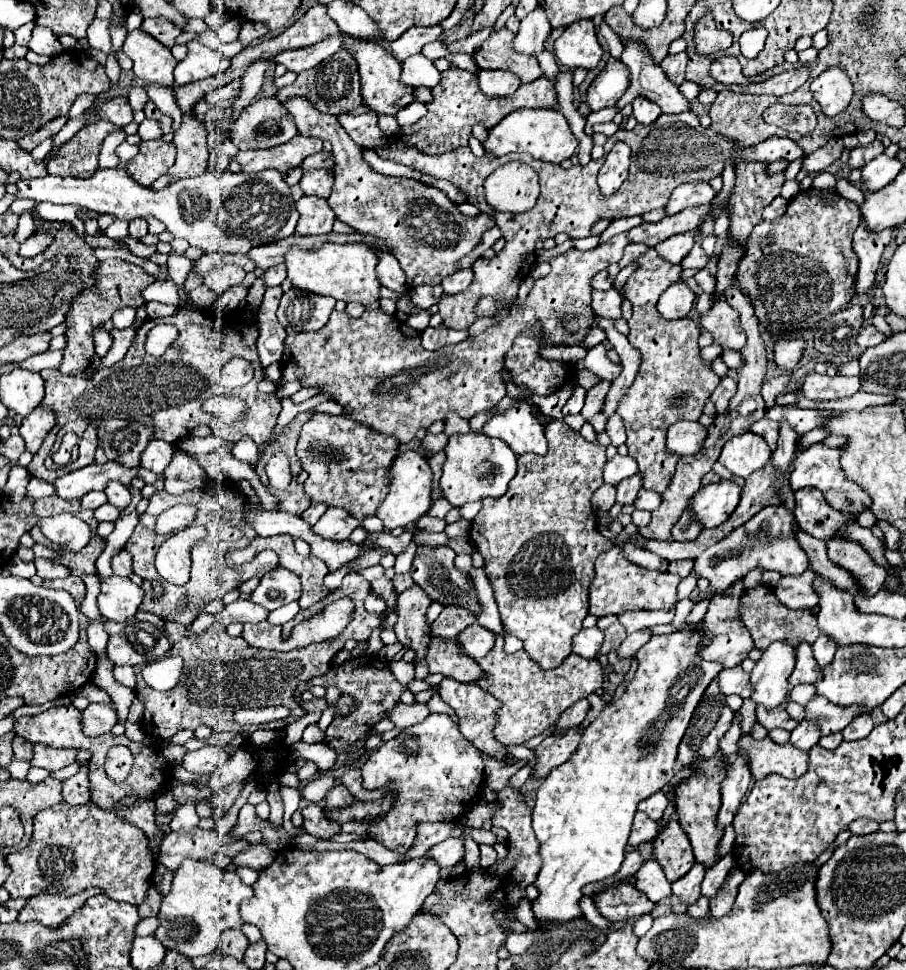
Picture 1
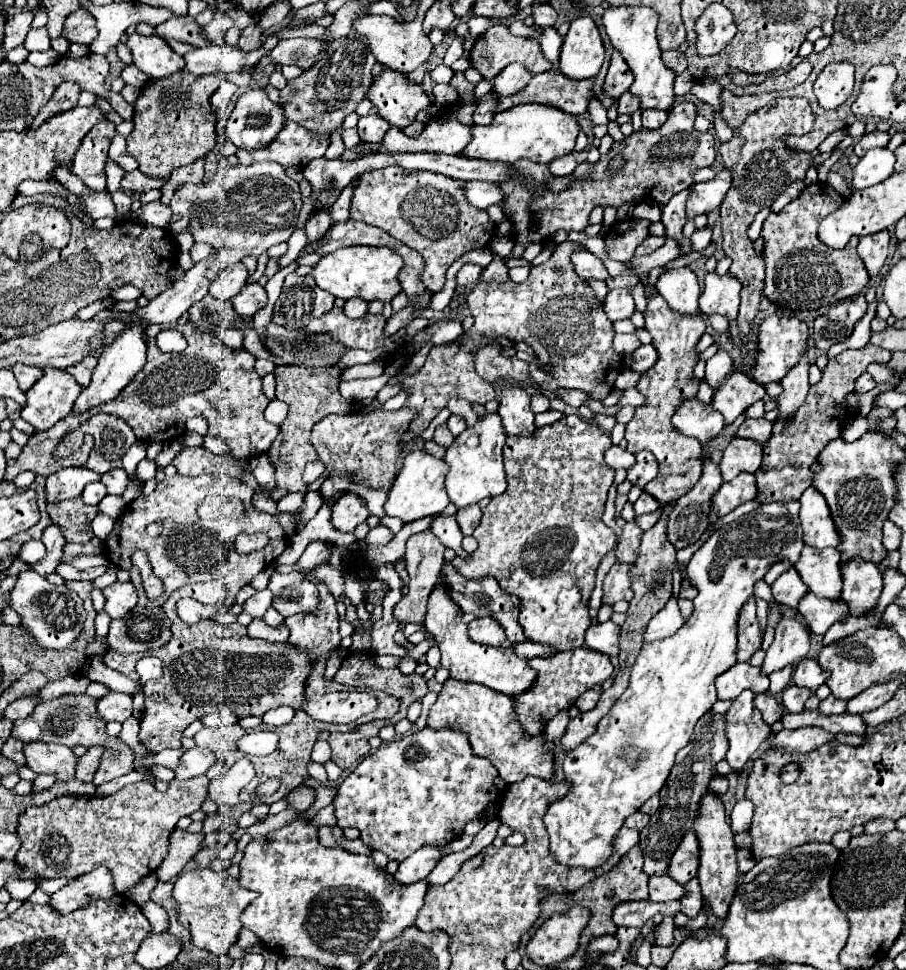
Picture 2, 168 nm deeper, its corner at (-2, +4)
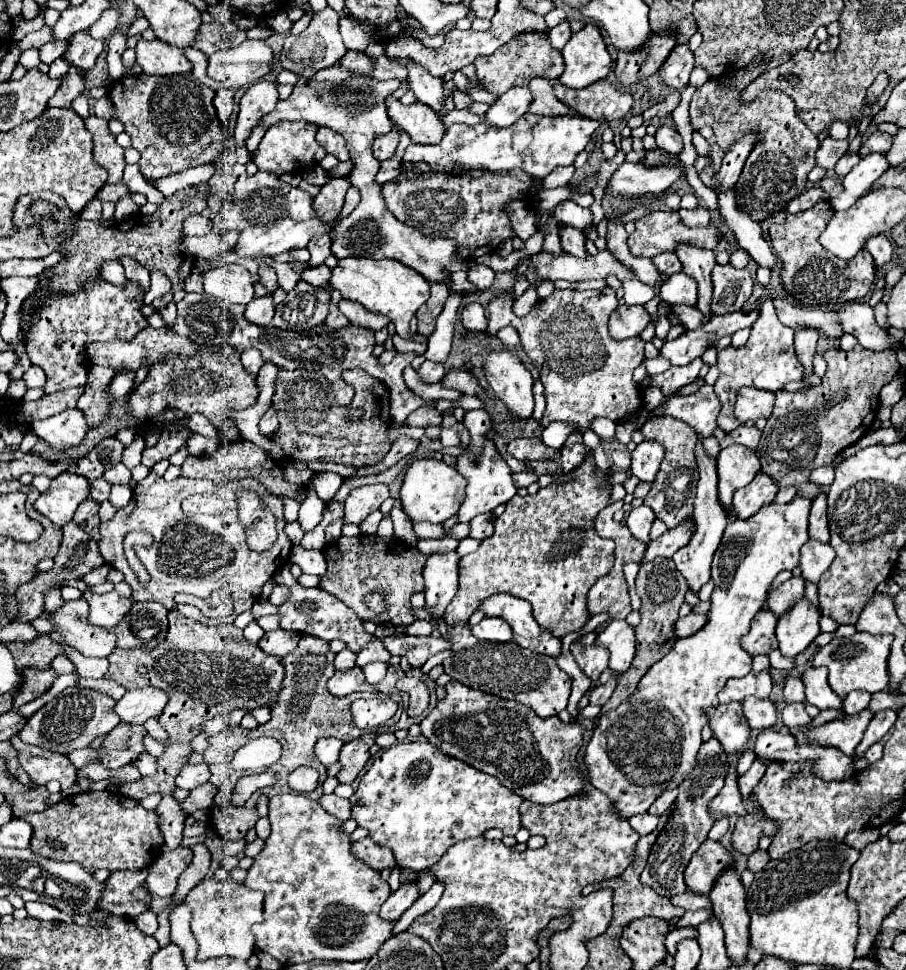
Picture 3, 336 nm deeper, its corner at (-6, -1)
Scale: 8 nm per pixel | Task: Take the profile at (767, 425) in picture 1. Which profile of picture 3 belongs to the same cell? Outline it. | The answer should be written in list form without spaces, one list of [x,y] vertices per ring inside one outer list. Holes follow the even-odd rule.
[[[739,425],[735,431],[727,433],[725,439],[721,441],[721,449],[729,447],[729,445],[745,445],[749,449],[757,449],[761,441],[761,431],[757,427],[747,427],[747,425]]]

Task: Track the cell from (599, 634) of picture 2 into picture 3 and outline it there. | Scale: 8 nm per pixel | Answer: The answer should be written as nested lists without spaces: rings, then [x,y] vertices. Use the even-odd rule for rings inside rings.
[[[611,621],[609,627],[597,635],[595,645],[607,647],[611,653],[609,669],[623,673],[623,671],[627,671],[627,667],[631,665],[631,659],[635,655],[633,627],[627,625],[625,621]]]

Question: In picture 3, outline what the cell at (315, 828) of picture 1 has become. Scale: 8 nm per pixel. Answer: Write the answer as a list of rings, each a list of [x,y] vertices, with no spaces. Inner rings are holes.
[[[361,839],[353,843],[351,853],[377,871],[385,867],[395,867],[395,857],[391,855],[391,851],[387,851],[387,847],[377,847],[375,843],[371,843],[371,839]]]

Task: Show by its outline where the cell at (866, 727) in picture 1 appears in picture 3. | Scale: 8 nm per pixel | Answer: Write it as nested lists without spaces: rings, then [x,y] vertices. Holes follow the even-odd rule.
[[[791,703],[791,705],[787,705],[787,707],[783,709],[783,723],[785,723],[789,729],[805,727],[805,725],[811,723],[811,717],[807,715],[803,703]]]

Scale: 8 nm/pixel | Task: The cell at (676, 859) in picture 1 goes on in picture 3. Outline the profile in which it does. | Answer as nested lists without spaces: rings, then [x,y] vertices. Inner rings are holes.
[[[703,841],[699,851],[695,851],[695,855],[691,857],[683,877],[685,877],[685,885],[687,891],[693,893],[709,893],[713,887],[713,881],[717,879],[719,871],[723,871],[725,867],[733,865],[733,857],[731,853],[719,843],[719,841]]]

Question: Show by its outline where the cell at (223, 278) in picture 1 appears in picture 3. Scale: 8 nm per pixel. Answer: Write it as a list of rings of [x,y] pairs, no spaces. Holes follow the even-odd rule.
[[[223,265],[205,273],[205,293],[229,301],[229,303],[249,303],[253,299],[251,273],[243,265]]]

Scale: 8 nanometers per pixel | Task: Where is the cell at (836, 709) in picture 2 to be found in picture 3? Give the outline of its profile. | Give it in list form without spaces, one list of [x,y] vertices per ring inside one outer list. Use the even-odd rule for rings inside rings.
[[[851,691],[851,693],[843,699],[843,713],[855,715],[855,713],[867,709],[869,699],[871,699],[871,695],[869,695],[867,691],[865,691],[865,693],[863,693],[863,691]]]

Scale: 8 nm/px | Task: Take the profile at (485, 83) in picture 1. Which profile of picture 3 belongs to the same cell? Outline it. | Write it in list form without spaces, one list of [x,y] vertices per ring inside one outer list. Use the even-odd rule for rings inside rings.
[[[533,77],[527,87],[533,93],[533,101],[529,105],[531,113],[539,113],[539,115],[577,115],[575,111],[571,111],[569,107],[559,103],[559,99],[555,99],[549,79]]]

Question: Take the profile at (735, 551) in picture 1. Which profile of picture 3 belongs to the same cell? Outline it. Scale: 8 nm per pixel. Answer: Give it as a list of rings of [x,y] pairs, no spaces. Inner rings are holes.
[[[795,497],[785,505],[765,505],[753,517],[745,521],[735,519],[727,525],[711,567],[715,591],[709,599],[711,607],[707,611],[705,627],[689,637],[677,639],[671,651],[643,675],[643,679],[637,685],[637,691],[627,699],[627,703],[621,703],[617,709],[603,715],[601,723],[595,727],[593,737],[585,749],[589,781],[595,789],[611,797],[615,813],[621,819],[645,813],[663,791],[675,789],[691,773],[691,767],[695,767],[695,755],[703,743],[701,729],[709,723],[707,709],[715,709],[715,705],[719,703],[717,693],[725,687],[729,677],[745,677],[751,671],[751,657],[747,655],[747,651],[743,651],[741,637],[747,635],[753,617],[757,615],[757,611],[763,609],[767,589],[775,575],[783,569],[793,571],[799,565],[799,549],[809,539],[809,507],[811,499]]]

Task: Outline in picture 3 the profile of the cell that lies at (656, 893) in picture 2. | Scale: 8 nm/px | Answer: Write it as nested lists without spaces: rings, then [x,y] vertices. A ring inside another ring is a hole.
[[[685,891],[683,895],[673,895],[671,903],[677,907],[683,907],[685,911],[695,911],[695,909],[703,909],[703,907],[711,907],[711,901],[707,895],[697,895],[697,893],[689,893]]]

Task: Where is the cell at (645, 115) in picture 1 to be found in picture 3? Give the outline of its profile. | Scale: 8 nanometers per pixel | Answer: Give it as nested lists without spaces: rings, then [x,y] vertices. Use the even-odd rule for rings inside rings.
[[[661,125],[655,133],[655,139],[657,139],[657,145],[669,153],[681,153],[681,149],[683,149],[681,135],[677,133],[677,129],[673,129],[669,125]]]

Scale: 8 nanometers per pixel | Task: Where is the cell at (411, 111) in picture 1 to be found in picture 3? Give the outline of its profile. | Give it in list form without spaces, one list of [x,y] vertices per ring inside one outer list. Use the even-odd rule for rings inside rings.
[[[454,109],[442,118],[443,124],[446,128],[450,127],[454,123],[464,123],[469,125],[475,125],[485,121],[485,114],[477,115],[467,109]]]

